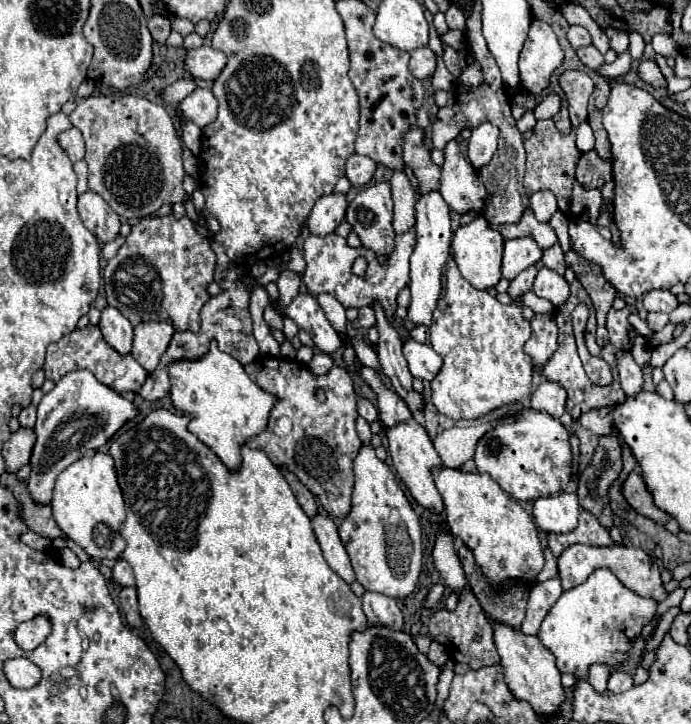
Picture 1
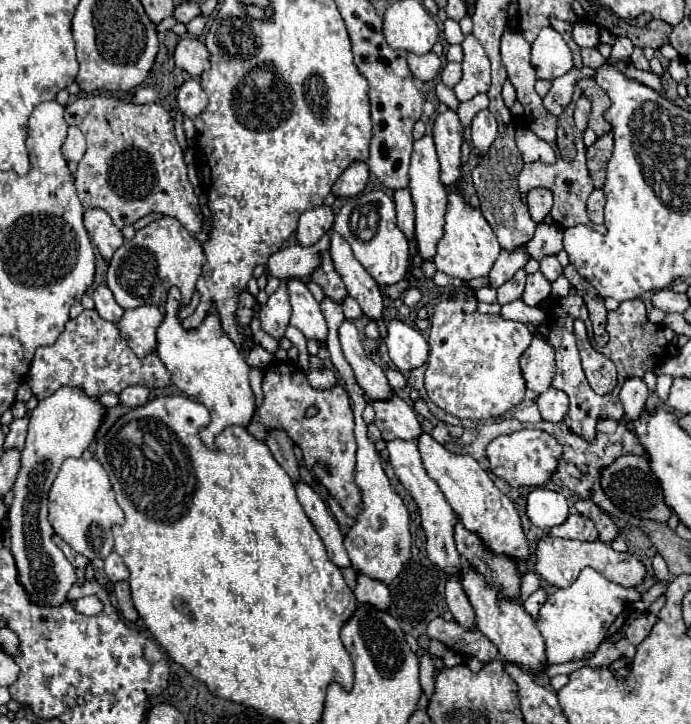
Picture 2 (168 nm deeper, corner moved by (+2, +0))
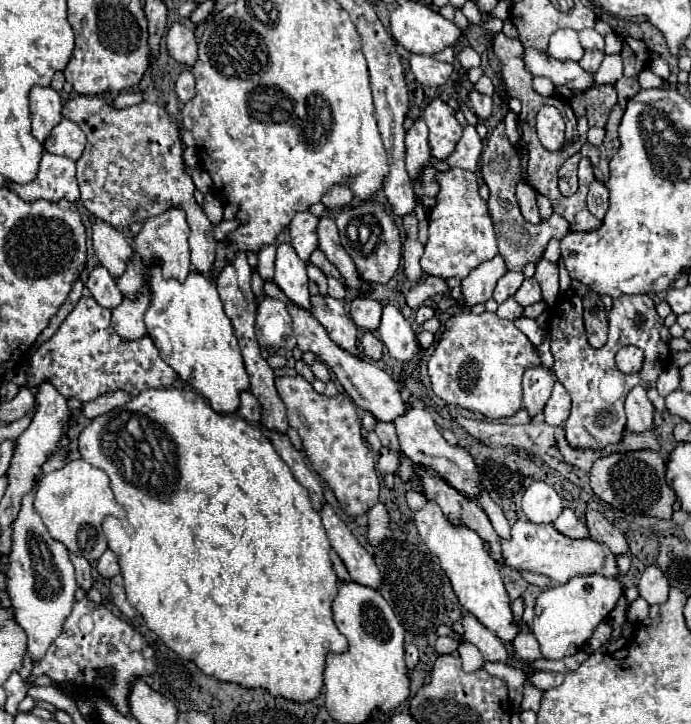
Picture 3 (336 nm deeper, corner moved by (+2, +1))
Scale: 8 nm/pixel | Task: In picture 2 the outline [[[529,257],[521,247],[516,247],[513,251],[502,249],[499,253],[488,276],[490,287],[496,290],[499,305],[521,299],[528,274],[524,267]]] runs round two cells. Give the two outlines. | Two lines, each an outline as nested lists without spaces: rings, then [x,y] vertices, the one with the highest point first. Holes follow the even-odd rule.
[[[516,247],[513,251],[502,249],[488,276],[490,287],[497,290],[503,283],[510,281],[517,273],[517,270],[527,265],[529,257],[530,255],[521,247]]]
[[[524,268],[517,270],[517,273],[515,273],[515,276],[510,279],[510,281],[503,283],[503,285],[496,290],[499,305],[503,306],[516,299],[521,299],[523,290],[525,290],[527,274]]]

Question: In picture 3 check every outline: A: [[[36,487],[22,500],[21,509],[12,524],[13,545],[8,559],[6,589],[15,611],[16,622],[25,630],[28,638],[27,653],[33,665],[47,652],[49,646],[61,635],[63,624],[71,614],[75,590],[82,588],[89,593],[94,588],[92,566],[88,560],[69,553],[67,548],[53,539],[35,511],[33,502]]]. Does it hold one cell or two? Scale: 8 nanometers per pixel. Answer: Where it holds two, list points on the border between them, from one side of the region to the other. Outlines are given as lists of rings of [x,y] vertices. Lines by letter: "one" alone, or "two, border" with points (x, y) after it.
A: two, border (70, 553), (69, 558), (78, 586)

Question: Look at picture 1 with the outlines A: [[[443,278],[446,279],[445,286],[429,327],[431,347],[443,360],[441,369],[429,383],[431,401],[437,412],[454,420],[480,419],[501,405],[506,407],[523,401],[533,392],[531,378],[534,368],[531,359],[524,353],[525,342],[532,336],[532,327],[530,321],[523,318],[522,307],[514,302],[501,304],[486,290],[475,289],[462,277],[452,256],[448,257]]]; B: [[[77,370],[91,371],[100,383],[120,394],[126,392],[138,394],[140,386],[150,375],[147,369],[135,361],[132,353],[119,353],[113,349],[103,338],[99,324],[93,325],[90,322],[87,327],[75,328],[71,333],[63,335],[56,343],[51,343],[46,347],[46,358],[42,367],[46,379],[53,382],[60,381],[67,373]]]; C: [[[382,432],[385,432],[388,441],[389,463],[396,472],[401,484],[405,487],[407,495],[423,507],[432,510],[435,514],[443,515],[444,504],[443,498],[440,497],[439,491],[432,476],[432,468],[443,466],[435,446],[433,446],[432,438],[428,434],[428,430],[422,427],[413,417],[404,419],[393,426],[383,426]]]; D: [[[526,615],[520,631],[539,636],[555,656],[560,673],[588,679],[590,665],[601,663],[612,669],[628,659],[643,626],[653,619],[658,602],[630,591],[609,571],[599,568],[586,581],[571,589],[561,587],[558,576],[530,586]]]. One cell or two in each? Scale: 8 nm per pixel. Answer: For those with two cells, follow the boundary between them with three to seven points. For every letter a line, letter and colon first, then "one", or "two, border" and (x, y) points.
A: one
B: one
C: one
D: two, border (563, 589), (540, 622), (538, 635)

